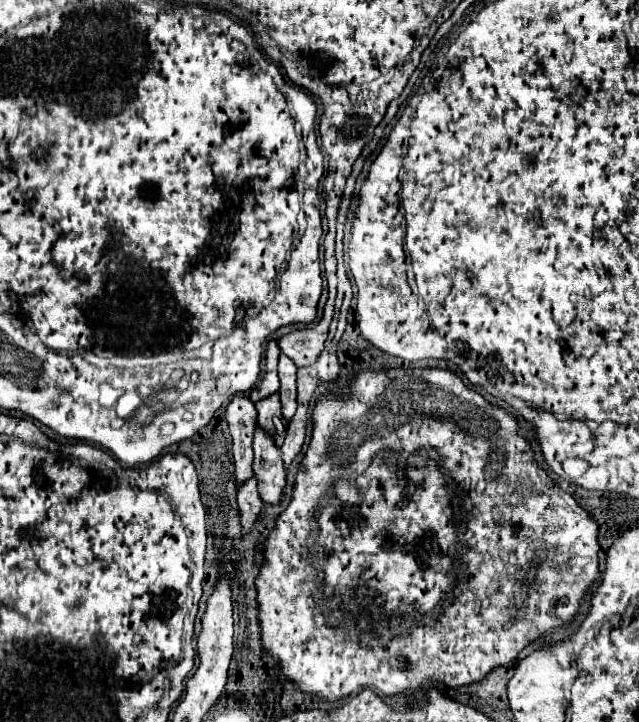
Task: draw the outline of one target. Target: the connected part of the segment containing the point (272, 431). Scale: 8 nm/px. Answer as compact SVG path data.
M277 393L269 395L267 399L261 399L261 403L255 403L255 407L257 407L257 425L271 435L275 445L281 445L287 423L283 423L283 415L279 415L281 411L279 395Z

